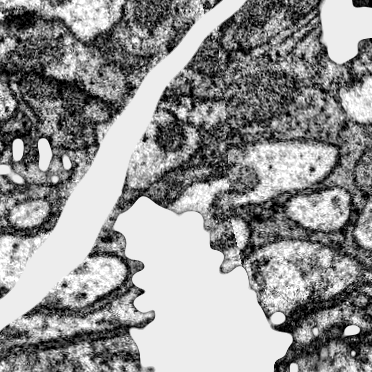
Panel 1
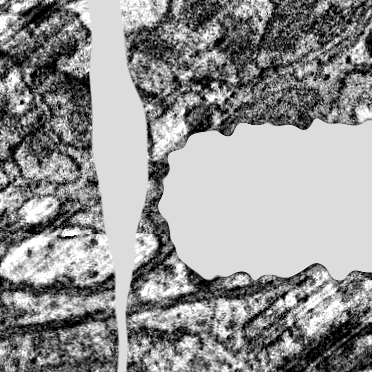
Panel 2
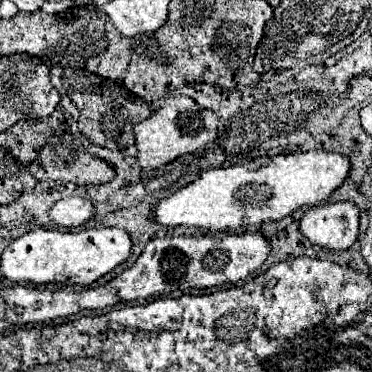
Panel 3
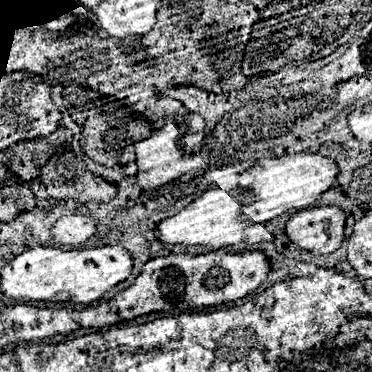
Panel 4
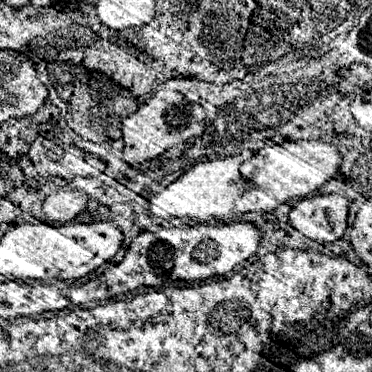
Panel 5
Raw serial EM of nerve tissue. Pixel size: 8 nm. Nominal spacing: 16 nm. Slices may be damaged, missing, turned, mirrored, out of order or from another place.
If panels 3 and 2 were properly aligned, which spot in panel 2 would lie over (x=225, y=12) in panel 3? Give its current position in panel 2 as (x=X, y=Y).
(x=232, y=9)

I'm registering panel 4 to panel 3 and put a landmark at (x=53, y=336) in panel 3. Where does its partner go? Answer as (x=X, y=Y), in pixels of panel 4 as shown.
(x=51, y=354)

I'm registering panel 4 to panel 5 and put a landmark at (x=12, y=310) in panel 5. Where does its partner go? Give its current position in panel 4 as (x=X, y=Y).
(x=22, y=332)

